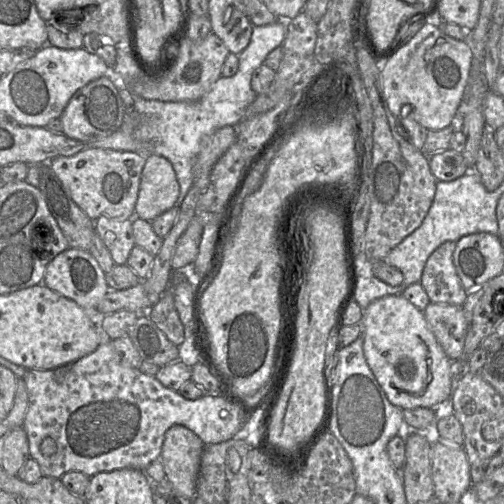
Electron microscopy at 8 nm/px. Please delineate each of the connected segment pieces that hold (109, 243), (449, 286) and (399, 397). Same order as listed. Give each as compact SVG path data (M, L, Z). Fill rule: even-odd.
M100 216L94 221L94 230L108 250L114 265L126 264L135 246L132 220L117 220Z
M444 242L425 264L419 283L431 302L463 305L467 298L469 290L463 286L453 263L455 246L456 242Z
M401 294L387 295L363 310L361 325L366 363L393 405L448 410L454 390L454 362L438 343L423 311Z

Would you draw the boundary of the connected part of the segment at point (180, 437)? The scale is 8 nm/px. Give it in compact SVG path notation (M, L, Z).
M176 424L164 435L160 459L165 477L185 498L196 497L198 474L204 443L190 429Z

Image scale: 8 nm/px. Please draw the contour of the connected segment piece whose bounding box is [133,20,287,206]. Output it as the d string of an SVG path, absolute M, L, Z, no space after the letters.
M286 20L253 26L248 46L238 55L239 65L236 74L232 77L220 76L208 93L198 101L147 100L133 94L133 110L138 116L135 138L147 146L147 154L163 156L172 164L179 184L177 205L180 206L193 185L192 167L200 150L202 137L226 125L237 126L244 119L247 107L257 96L251 88L252 73L263 64L272 50L282 46L286 34Z

